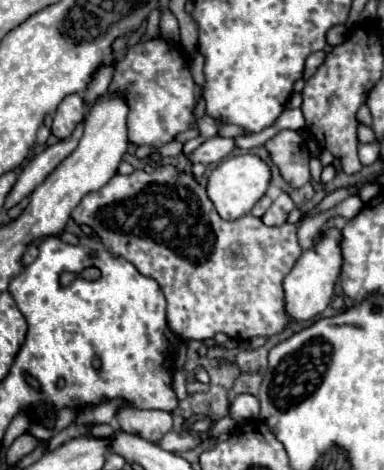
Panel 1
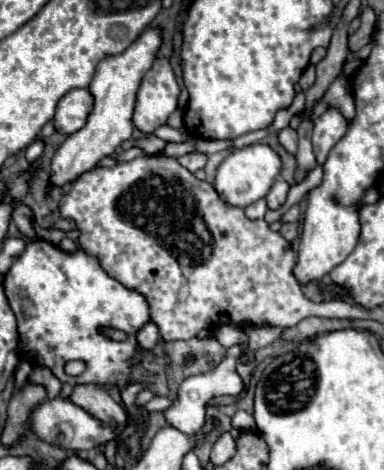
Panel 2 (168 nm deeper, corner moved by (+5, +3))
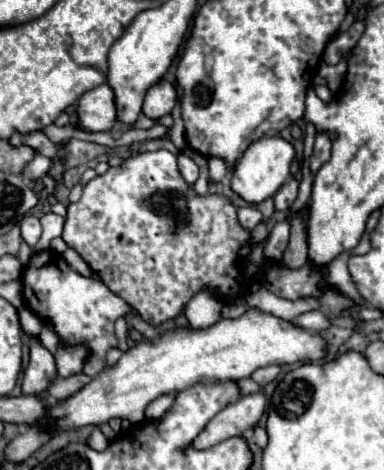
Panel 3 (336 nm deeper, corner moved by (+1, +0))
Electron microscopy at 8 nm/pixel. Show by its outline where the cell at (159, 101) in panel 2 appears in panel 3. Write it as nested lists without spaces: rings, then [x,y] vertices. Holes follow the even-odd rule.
[[[161,80],[159,84],[155,84],[147,90],[147,96],[143,102],[143,114],[157,120],[165,114],[171,114],[171,110],[175,108],[175,102],[177,102],[175,88],[169,82]]]

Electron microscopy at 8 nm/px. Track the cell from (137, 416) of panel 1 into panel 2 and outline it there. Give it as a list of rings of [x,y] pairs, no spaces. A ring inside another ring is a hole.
[[[75,385],[71,393],[71,401],[103,421],[105,425],[127,425],[127,411],[99,385]]]

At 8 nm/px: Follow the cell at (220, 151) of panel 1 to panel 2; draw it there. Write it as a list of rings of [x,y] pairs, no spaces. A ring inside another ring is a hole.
[[[193,151],[193,153],[187,153],[183,157],[177,159],[183,167],[187,167],[189,171],[197,171],[197,169],[203,169],[205,163],[207,163],[207,155],[205,153],[199,153],[199,151]]]

